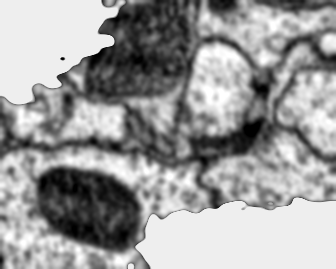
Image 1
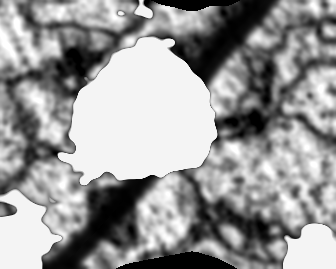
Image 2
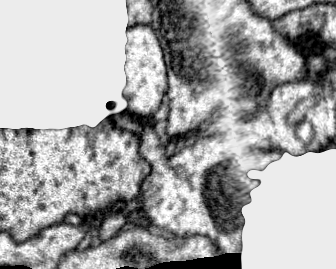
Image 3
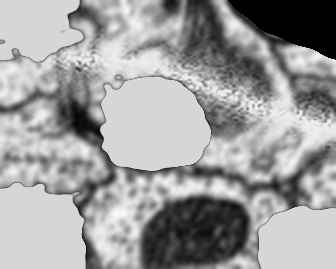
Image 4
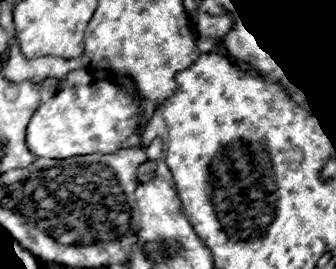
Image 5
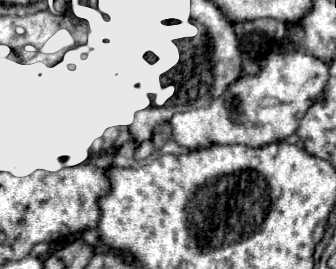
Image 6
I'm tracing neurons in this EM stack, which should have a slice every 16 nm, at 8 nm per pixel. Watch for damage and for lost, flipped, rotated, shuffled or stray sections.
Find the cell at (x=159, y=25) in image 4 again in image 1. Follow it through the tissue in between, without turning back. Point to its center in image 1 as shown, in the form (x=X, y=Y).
(x=264, y=33)

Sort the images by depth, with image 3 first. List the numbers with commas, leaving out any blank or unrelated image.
3, 2, 4, 1, 6, 5

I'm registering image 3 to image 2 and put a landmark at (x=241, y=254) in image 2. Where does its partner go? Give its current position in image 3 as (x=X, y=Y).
(x=101, y=244)

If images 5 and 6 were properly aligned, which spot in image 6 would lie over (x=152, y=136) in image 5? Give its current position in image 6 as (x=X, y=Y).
(x=131, y=151)

